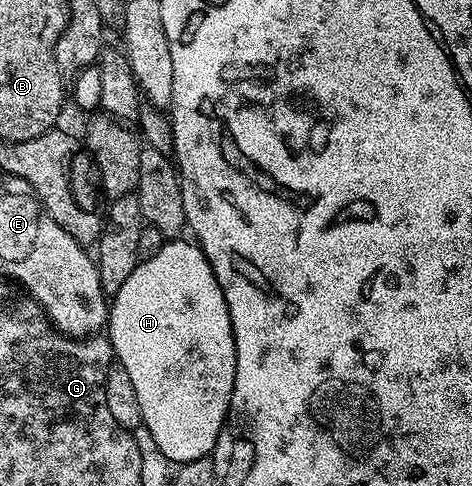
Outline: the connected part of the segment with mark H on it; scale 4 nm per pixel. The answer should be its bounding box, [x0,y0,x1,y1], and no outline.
[108,237,236,465]

